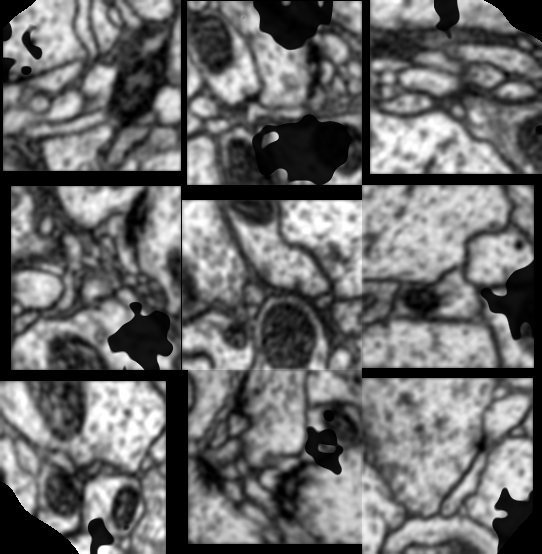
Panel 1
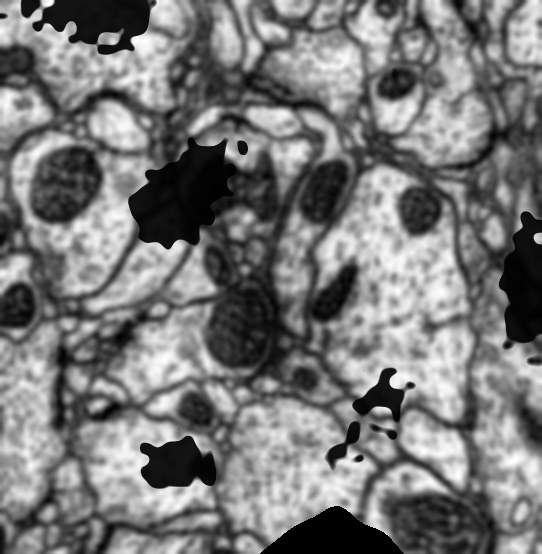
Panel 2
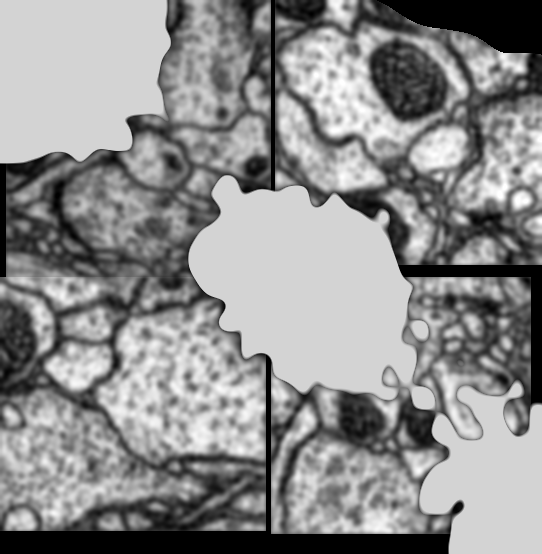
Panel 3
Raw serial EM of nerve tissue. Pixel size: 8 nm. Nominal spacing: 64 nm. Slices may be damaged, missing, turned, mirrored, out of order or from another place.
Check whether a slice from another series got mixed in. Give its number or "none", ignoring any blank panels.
none

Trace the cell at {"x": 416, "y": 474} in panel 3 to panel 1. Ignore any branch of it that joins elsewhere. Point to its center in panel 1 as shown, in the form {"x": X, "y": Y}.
{"x": 321, "y": 384}

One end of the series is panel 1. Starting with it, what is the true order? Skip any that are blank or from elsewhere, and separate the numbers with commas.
1, 2, 3

